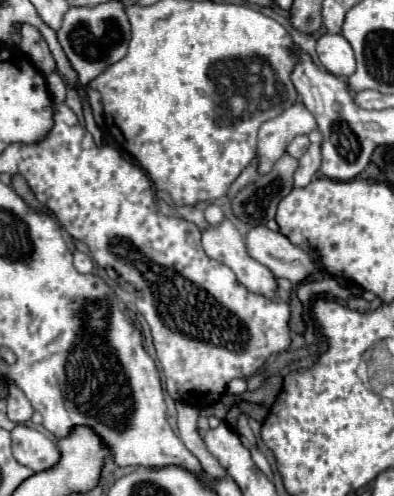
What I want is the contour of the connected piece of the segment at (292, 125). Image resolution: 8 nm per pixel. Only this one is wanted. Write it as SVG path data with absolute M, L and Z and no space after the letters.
M296 101L276 119L266 121L258 133L258 171L268 173L274 161L286 153L286 145L296 135L308 135L314 127L316 119L302 101Z

